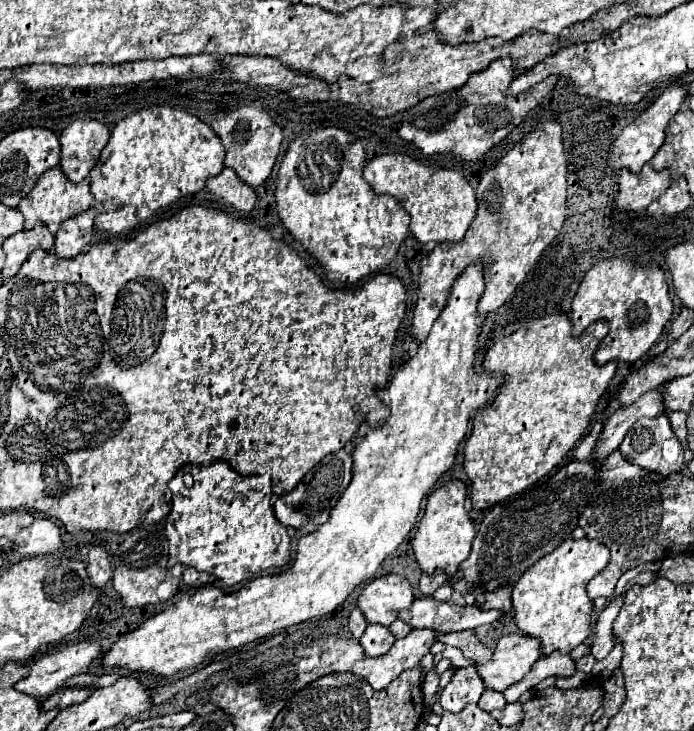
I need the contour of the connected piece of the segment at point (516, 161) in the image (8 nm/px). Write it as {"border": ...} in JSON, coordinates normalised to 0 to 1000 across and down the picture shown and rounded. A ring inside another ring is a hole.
{"border":[[[787,167],[784,175],[767,181],[758,192],[744,197],[712,230],[706,230],[692,244],[692,252],[686,257],[686,271],[689,271],[689,290],[669,326],[657,334],[648,334],[648,339],[631,334],[614,353],[605,356],[605,386],[602,386],[605,399],[602,399],[597,438],[594,438],[594,460],[602,465],[602,471],[617,462],[625,438],[637,430],[646,413],[651,389],[674,367],[674,361],[692,358],[697,364],[700,397],[689,410],[689,430],[700,432],[706,427],[715,427],[738,405],[738,399],[746,394],[746,389],[758,380],[758,375],[772,361],[775,350],[795,331],[795,323],[804,323],[816,298],[816,213],[810,202],[807,170]]]}

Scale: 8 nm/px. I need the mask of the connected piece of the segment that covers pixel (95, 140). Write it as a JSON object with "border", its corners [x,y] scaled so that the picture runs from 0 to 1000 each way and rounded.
{"border":[[[110,164],[86,183],[89,219],[86,230],[101,249],[118,249],[156,197],[159,178],[141,164]]]}

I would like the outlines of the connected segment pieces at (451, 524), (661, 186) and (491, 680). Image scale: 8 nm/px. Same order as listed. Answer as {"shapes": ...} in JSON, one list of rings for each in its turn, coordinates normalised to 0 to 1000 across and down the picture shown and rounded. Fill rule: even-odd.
{"shapes":[[[[648,657],[646,662],[628,668],[617,679],[611,706],[594,739],[599,769],[611,785],[625,785],[625,780],[640,780],[646,788],[654,788],[663,772],[674,763],[686,728],[680,711],[674,709],[671,681],[674,681],[674,670],[663,657]]],[[[928,227],[928,233],[922,238],[905,238],[902,233],[893,235],[893,263],[888,271],[890,287],[893,290],[925,290],[937,282],[937,276],[942,276],[945,271],[951,271],[963,257],[965,257],[968,246],[963,233],[945,235],[939,233],[939,227]]],[[[729,867],[718,876],[709,900],[686,917],[700,941],[726,947],[735,936],[749,933],[775,900],[778,876],[749,867]]]]}

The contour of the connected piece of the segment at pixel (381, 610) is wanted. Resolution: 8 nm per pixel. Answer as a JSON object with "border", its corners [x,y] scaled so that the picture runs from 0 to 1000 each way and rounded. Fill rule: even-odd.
{"border":[[[556,785],[536,793],[516,815],[516,832],[527,843],[530,854],[562,856],[576,834],[588,834],[597,824],[594,802],[585,791]]]}

